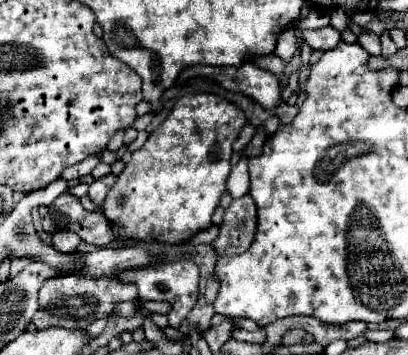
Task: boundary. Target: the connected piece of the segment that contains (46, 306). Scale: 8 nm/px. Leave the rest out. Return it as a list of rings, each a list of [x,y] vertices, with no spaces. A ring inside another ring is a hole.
[[[61,275],[61,277],[51,277],[45,281],[45,285],[39,289],[39,309],[33,317],[33,325],[37,329],[45,327],[65,327],[65,329],[87,329],[95,319],[105,317],[111,313],[111,309],[121,303],[121,301],[131,301],[139,305],[147,313],[159,313],[167,315],[169,305],[163,301],[141,301],[137,297],[137,287],[131,283],[119,283],[119,281],[85,281],[83,277],[77,275]]]

